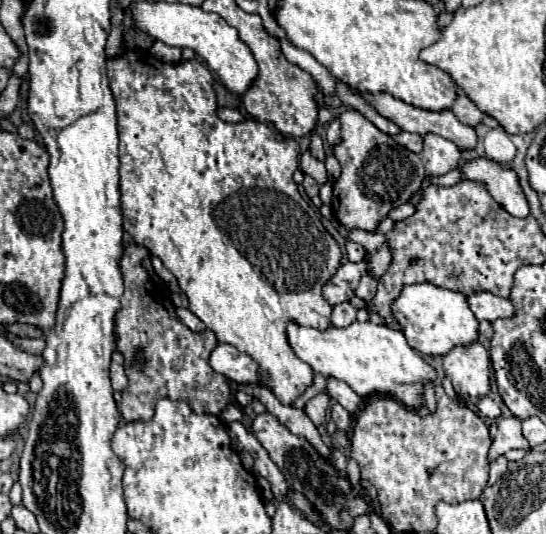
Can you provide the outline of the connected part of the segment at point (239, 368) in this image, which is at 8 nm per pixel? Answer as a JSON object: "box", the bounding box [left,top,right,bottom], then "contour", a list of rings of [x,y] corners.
{"box":[210,343,260,383],"contour":[[[218,343],[210,353],[210,365],[216,373],[236,381],[236,383],[260,383],[258,365],[234,345]]]}

